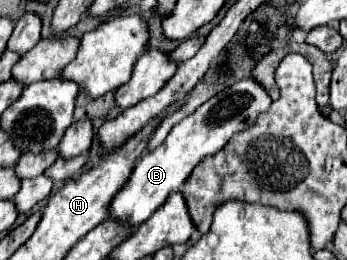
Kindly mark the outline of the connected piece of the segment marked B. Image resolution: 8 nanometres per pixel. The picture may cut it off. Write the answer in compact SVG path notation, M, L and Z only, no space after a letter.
M253 77L231 83L225 91L221 91L221 95L215 95L213 99L203 103L193 115L177 123L155 151L141 155L129 181L111 201L113 215L133 227L147 221L171 193L183 187L185 179L189 179L201 159L221 151L221 147L225 147L225 143L229 143L233 135L245 131L245 127L251 127L257 121L257 115L265 113L271 103L273 101L269 99L265 87L261 87L261 83L257 83Z

